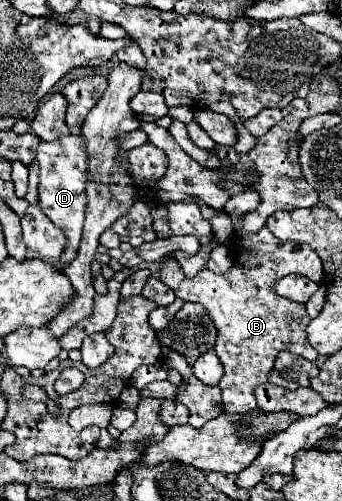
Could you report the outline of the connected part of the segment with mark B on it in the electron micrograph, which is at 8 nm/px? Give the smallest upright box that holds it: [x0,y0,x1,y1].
[159,216,325,414]

